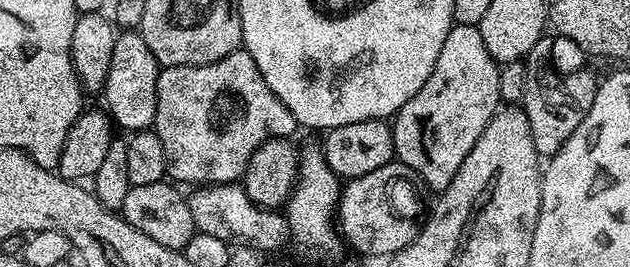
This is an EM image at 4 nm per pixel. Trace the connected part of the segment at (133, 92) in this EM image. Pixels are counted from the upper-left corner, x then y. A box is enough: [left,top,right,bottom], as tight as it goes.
[103,32,158,131]

